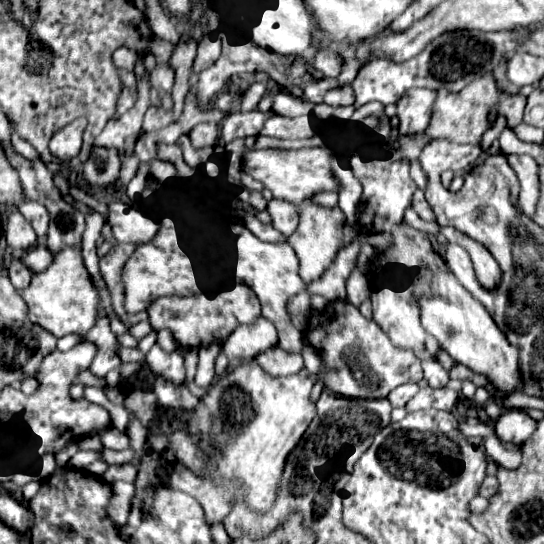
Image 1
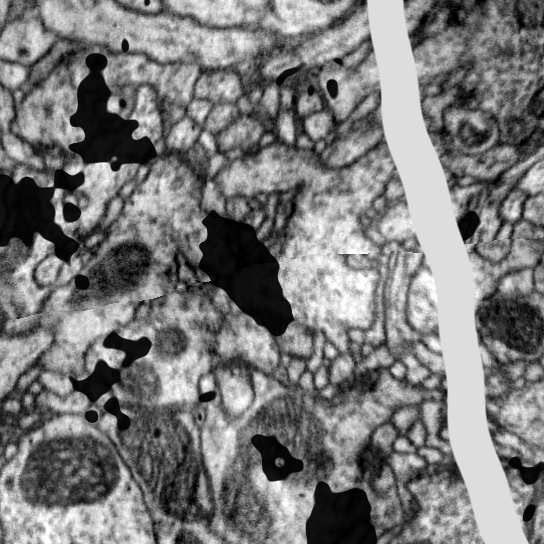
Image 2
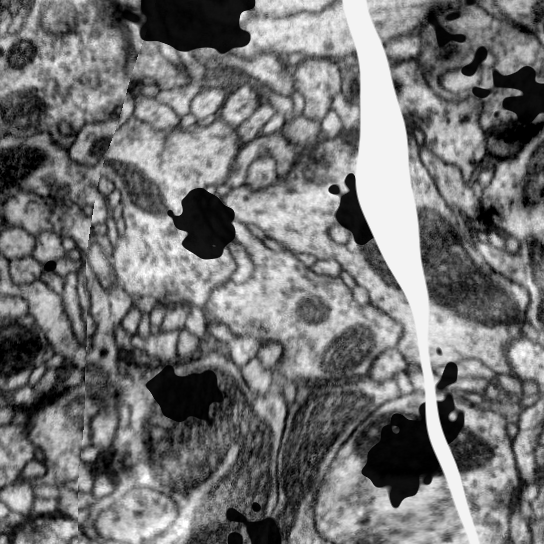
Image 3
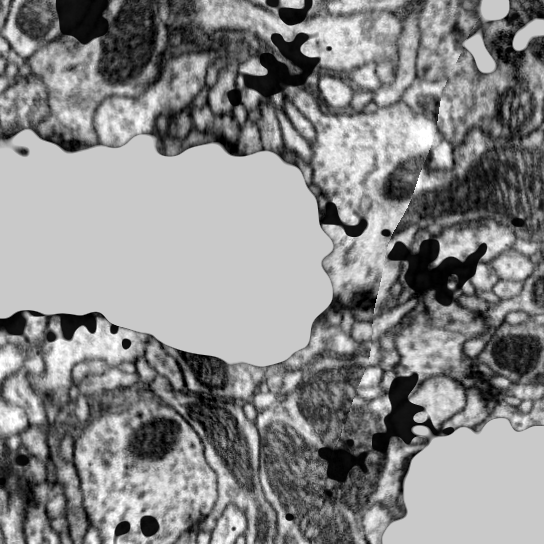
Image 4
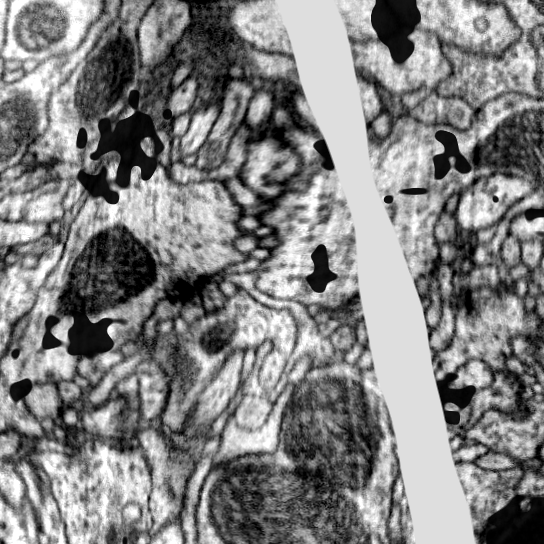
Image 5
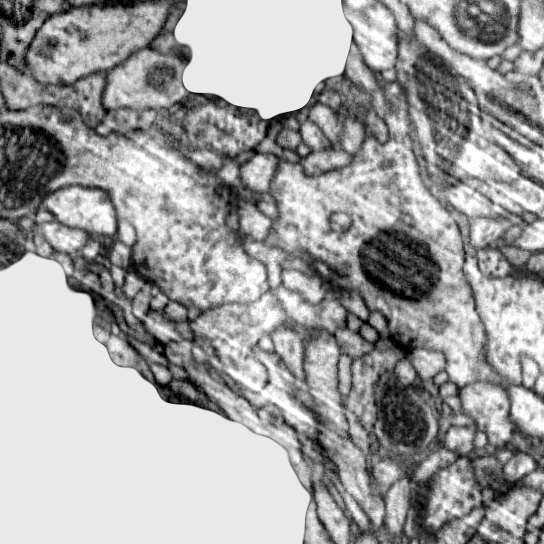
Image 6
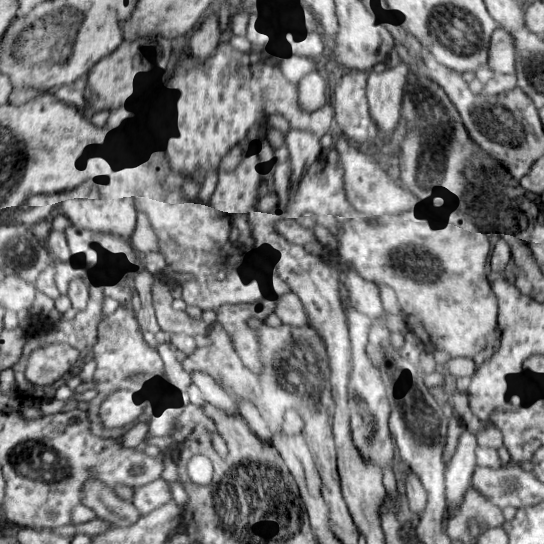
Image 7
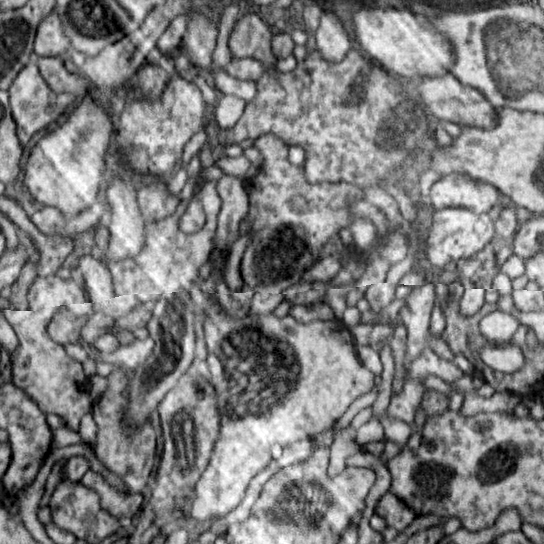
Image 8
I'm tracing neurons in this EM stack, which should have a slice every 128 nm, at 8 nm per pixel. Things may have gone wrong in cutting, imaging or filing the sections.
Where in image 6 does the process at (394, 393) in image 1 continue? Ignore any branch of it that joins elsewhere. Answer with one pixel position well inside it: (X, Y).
(367, 371)

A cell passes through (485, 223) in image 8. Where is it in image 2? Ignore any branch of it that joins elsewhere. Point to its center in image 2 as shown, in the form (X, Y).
(537, 208)

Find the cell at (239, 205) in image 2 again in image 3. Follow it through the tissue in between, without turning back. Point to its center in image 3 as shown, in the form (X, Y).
(261, 177)

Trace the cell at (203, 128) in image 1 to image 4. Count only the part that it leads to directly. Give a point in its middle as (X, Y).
(336, 94)

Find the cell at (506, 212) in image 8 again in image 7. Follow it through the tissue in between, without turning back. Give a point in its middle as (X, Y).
(58, 246)

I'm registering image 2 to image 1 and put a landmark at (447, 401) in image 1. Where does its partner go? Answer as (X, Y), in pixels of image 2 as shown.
(51, 403)

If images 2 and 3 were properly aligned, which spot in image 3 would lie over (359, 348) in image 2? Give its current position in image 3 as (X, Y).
(123, 326)

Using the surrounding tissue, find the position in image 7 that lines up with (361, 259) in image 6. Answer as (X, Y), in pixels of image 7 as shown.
(370, 255)

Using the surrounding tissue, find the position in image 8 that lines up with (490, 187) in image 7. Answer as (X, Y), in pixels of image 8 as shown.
(58, 180)

